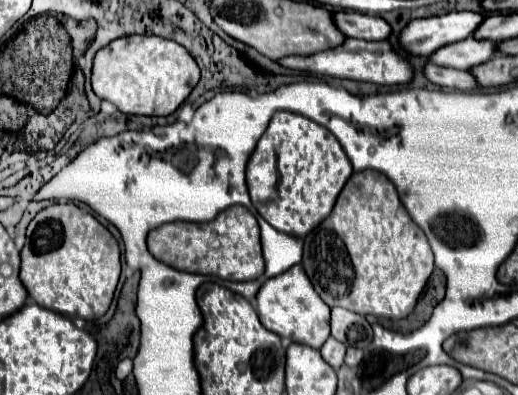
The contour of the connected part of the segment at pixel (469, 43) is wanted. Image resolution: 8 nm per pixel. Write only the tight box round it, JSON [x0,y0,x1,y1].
[429,37,495,69]

